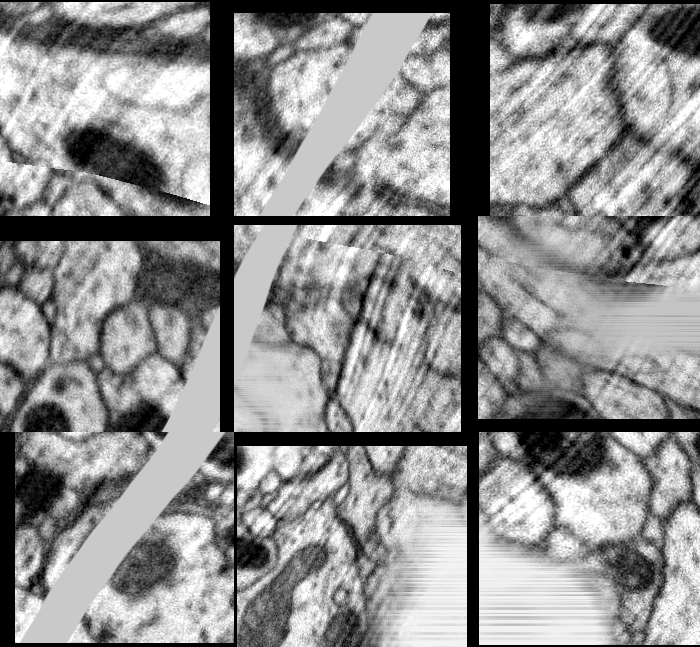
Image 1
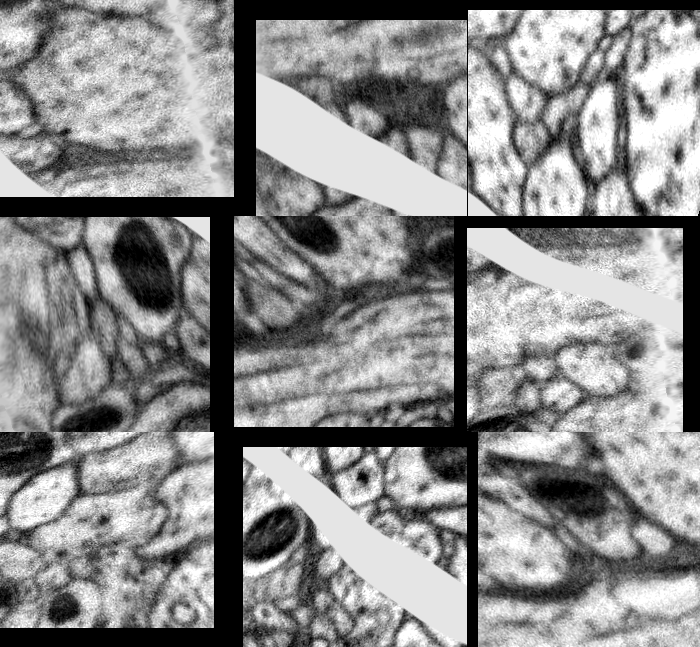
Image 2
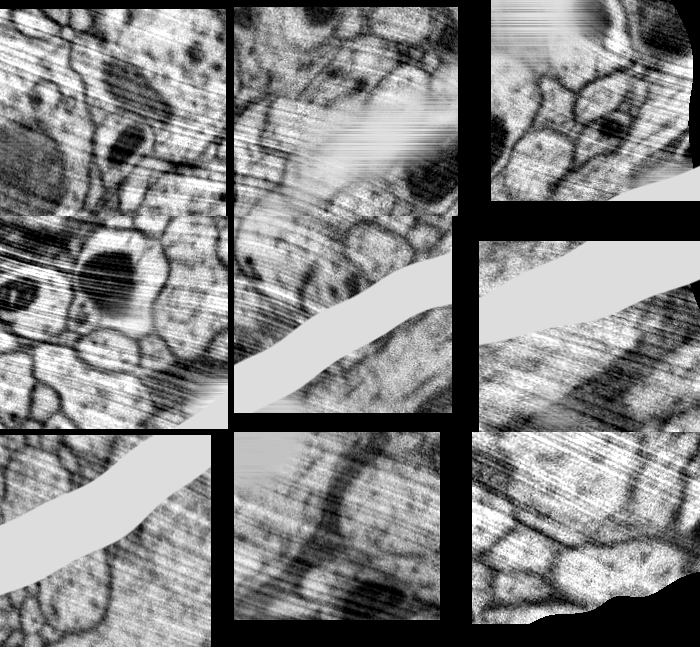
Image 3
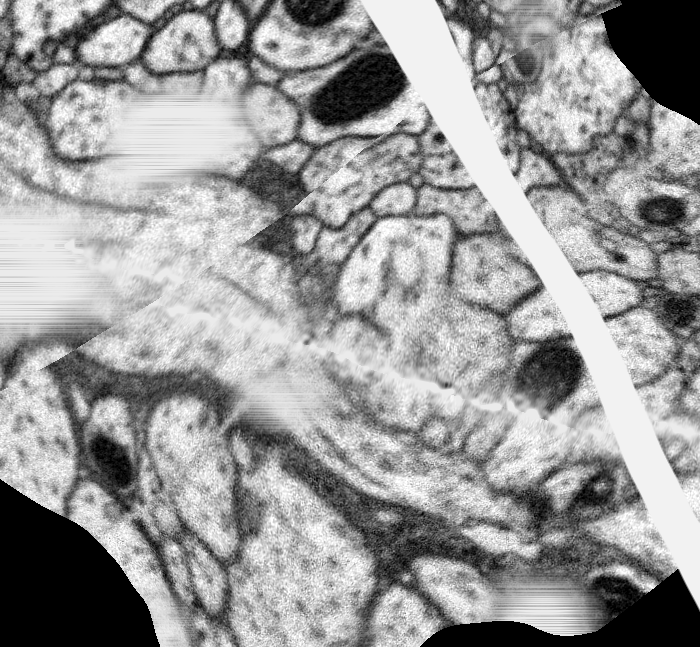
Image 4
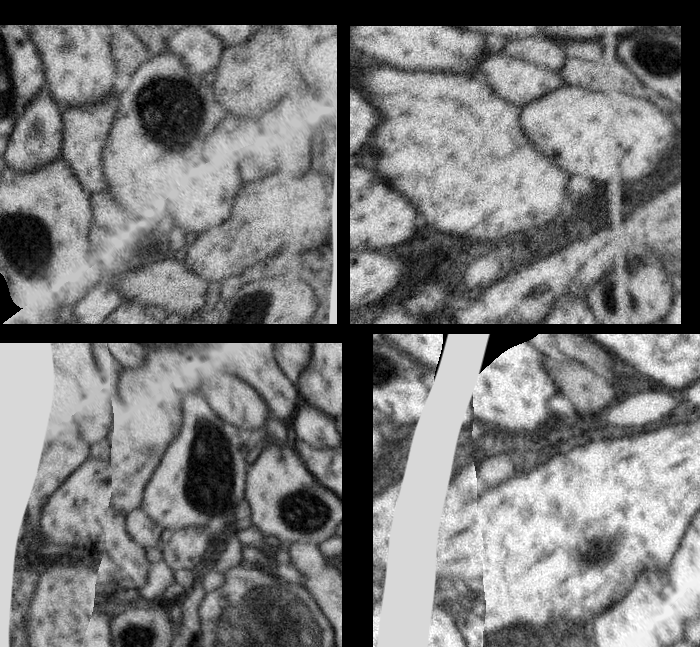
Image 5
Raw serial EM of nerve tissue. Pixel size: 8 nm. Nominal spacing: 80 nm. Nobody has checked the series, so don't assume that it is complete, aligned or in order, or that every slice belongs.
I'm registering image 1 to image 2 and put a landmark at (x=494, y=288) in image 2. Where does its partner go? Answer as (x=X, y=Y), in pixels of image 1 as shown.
(x=521, y=249)

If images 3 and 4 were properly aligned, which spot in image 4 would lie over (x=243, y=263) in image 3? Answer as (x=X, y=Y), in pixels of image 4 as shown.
(x=376, y=234)

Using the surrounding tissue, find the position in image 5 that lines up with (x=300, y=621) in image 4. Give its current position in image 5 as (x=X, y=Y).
(x=462, y=148)

